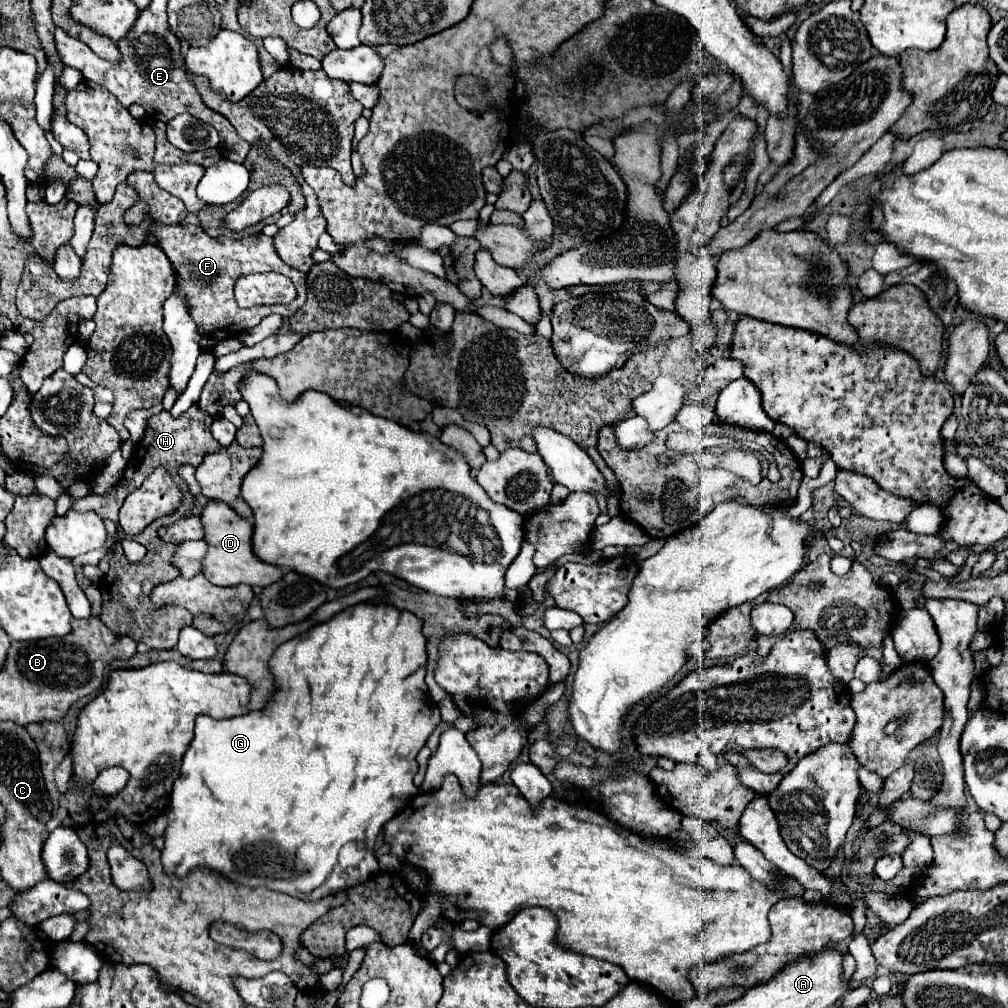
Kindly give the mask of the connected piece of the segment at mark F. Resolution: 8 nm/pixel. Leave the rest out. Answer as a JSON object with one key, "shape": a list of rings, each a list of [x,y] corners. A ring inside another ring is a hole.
{"shape":[[[178,224],[178,226],[156,226],[154,236],[158,238],[162,250],[166,252],[166,256],[170,258],[170,262],[174,264],[174,268],[178,272],[178,284],[186,292],[186,300],[190,304],[190,314],[192,314],[194,322],[198,324],[198,332],[202,334],[200,344],[202,344],[204,352],[212,350],[220,340],[238,336],[246,328],[260,324],[262,318],[266,318],[274,312],[284,318],[290,318],[306,300],[306,274],[300,270],[294,270],[286,262],[282,262],[272,244],[272,238],[262,232],[248,236],[248,238],[240,238],[240,240],[234,240],[228,236],[212,238],[202,230],[202,226]],[[254,272],[280,272],[280,274],[288,276],[294,282],[298,296],[290,304],[254,306],[248,310],[238,308],[238,304],[234,300],[234,284],[240,276],[254,274]]]}

